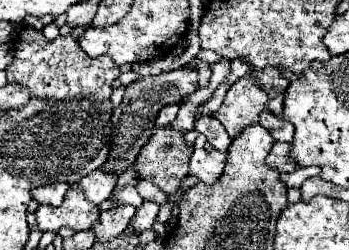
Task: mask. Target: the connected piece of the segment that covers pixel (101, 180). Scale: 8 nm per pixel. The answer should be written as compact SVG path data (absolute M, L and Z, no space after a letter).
M91 171L91 175L85 175L77 187L83 191L83 195L87 197L87 201L95 203L95 205L101 205L113 191L115 187L115 177L113 175L107 175L103 171Z

